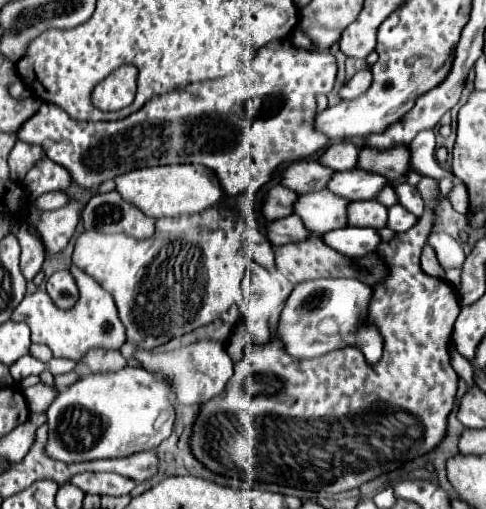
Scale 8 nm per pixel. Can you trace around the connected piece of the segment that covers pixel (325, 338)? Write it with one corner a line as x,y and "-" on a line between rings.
322,278
300,282
294,286
292,294
286,300
286,306
278,322
276,338
282,342
284,350
298,360
316,358
334,348
358,344
362,348
366,362
374,366
382,358
380,332
376,332
376,328
368,324
362,324
366,320
370,296
370,286
354,278

